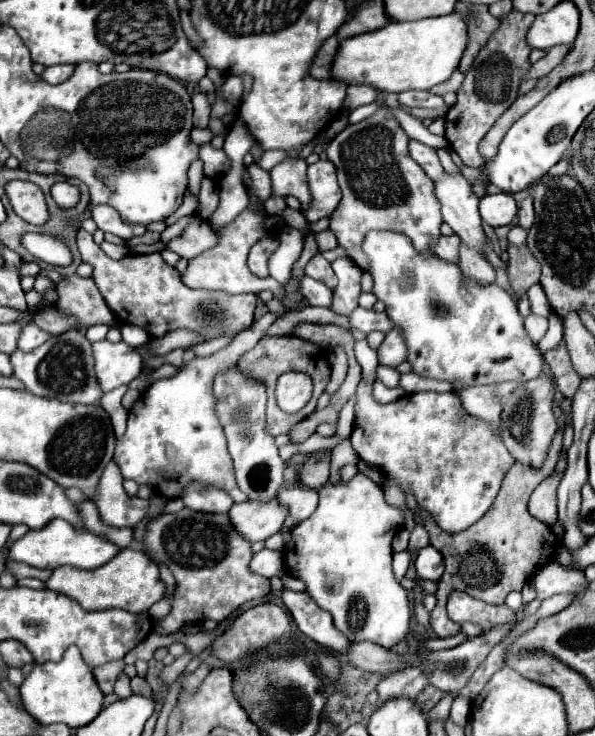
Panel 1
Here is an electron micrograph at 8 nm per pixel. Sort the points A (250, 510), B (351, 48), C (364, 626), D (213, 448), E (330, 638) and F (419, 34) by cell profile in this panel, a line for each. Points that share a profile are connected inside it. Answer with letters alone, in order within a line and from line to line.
A
B F
C
D
E

